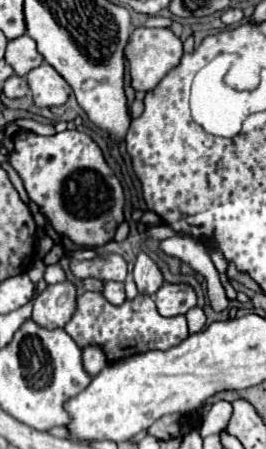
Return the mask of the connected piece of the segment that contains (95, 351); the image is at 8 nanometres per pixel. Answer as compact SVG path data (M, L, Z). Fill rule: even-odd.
M87 345L83 349L83 367L91 377L95 377L109 363L105 351L99 345Z

